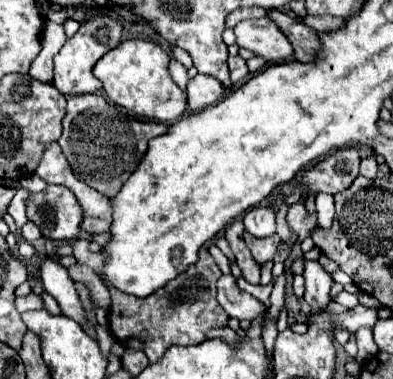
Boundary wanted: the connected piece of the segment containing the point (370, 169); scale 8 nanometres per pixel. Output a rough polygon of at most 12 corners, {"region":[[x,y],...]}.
{"region":[[373,156],[361,160],[359,174],[365,178],[377,176]]}

